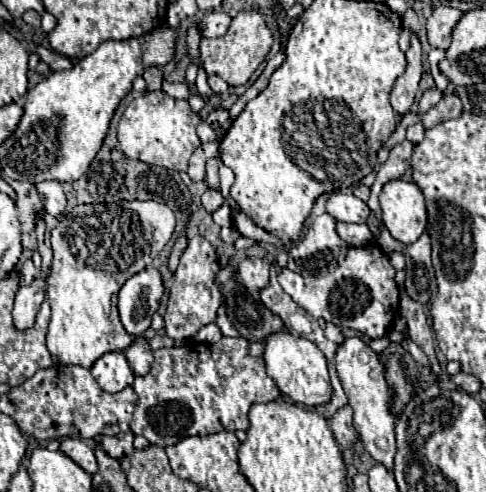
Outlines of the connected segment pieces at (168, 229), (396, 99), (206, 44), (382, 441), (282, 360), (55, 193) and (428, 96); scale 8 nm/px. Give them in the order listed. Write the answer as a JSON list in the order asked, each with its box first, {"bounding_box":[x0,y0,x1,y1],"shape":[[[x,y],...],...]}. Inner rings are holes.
[{"bounding_box":[47,200,175,368],"shape":[[[155,200],[77,204],[75,208],[67,210],[61,216],[59,224],[51,230],[53,264],[47,276],[47,300],[51,304],[47,348],[55,364],[79,364],[83,368],[91,368],[93,362],[103,354],[113,350],[125,350],[133,342],[119,320],[117,292],[133,274],[141,272],[151,264],[151,260],[171,240],[173,230],[175,230],[175,214],[171,212],[171,208],[167,208],[165,204],[157,204]]]},{"bounding_box":[391,34,423,116],"shape":[[[413,34],[411,38],[411,48],[407,50],[407,70],[405,74],[395,82],[395,88],[391,92],[391,106],[393,110],[403,116],[405,112],[409,112],[415,94],[419,90],[419,80],[423,74],[423,66],[421,66],[421,44],[417,40],[417,36]]]},{"bounding_box":[199,10,273,86],"shape":[[[247,10],[247,12],[241,12],[233,18],[225,36],[201,38],[199,52],[201,52],[203,68],[209,76],[215,74],[215,76],[223,78],[229,86],[243,86],[249,82],[249,78],[257,70],[257,66],[267,58],[271,44],[273,44],[273,36],[265,24],[263,12],[261,10]]]},{"bounding_box":[335,336,395,470],"shape":[[[349,336],[335,350],[335,368],[341,378],[343,390],[349,398],[349,406],[353,408],[353,426],[365,446],[365,450],[381,462],[387,470],[391,470],[391,460],[395,456],[395,416],[389,412],[391,392],[385,382],[385,370],[379,362],[379,354],[375,354],[361,338]]]},{"bounding_box":[265,330,333,408],"shape":[[[287,330],[277,332],[275,336],[269,336],[265,340],[265,364],[267,364],[267,374],[275,380],[283,396],[299,404],[305,404],[309,408],[327,404],[331,400],[333,388],[327,374],[327,360],[311,340],[295,336]]]},{"bounding_box":[35,180,67,216],"shape":[[[57,180],[39,182],[39,184],[35,184],[35,188],[37,188],[39,196],[41,196],[45,212],[49,212],[51,216],[61,216],[65,206],[67,206],[67,198],[65,198],[61,182],[57,182]]]},{"bounding_box":[419,88,443,114],"shape":[[[437,88],[423,92],[423,96],[421,96],[421,100],[419,100],[419,112],[421,112],[421,114],[427,112],[431,106],[435,106],[435,104],[441,100],[441,96],[443,96],[443,94],[441,94]]]}]

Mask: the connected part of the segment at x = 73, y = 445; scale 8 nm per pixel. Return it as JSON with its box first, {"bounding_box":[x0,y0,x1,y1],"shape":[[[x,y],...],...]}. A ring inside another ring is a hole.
{"bounding_box":[61,438,99,474],"shape":[[[65,438],[65,440],[61,440],[61,452],[71,456],[89,474],[95,474],[97,468],[99,468],[97,460],[95,460],[95,454],[93,454],[93,448],[81,438]]]}

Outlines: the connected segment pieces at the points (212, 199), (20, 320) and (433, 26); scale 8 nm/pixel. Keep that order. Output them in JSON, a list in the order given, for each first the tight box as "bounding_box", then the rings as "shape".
[{"bounding_box":[201,188,225,212],"shape":[[[207,188],[201,196],[201,204],[207,212],[215,212],[219,206],[225,204],[225,198],[221,194],[221,190],[213,190],[213,188]]]},{"bounding_box":[13,278,45,330],"shape":[[[35,278],[31,286],[21,286],[15,294],[13,306],[13,324],[17,330],[27,330],[35,324],[37,310],[45,300],[45,282]]]},{"bounding_box":[427,6,463,50],"shape":[[[437,6],[433,10],[433,14],[427,18],[427,38],[429,44],[433,48],[443,48],[447,50],[451,44],[451,32],[455,28],[455,24],[459,22],[459,18],[463,16],[463,12],[459,12],[457,8],[447,8],[447,6]]]}]

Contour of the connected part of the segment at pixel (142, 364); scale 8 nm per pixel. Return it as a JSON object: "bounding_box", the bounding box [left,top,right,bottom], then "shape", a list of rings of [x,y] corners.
{"bounding_box":[125,338,153,376],"shape":[[[137,338],[125,352],[125,358],[135,376],[145,376],[153,364],[153,352],[147,346],[145,338]]]}

